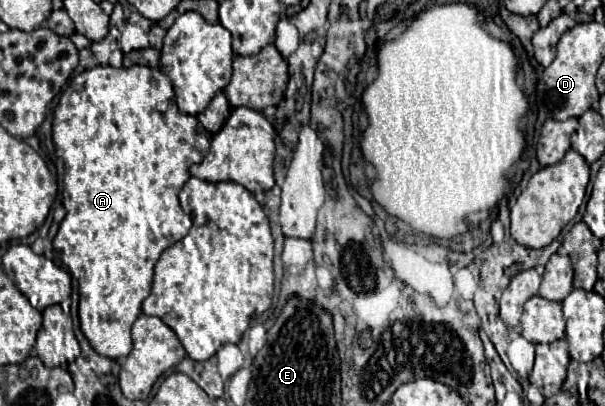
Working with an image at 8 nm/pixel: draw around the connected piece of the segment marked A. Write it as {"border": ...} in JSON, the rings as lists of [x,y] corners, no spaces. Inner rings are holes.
{"border":[[[97,66],[91,70],[81,72],[79,76],[75,76],[71,80],[71,84],[67,86],[67,90],[63,92],[57,108],[55,108],[55,116],[53,116],[53,142],[55,142],[55,154],[57,154],[57,176],[63,182],[63,206],[67,210],[67,216],[63,218],[59,232],[53,240],[53,248],[57,252],[57,256],[61,258],[61,262],[67,266],[67,270],[71,272],[73,278],[77,278],[79,282],[79,320],[81,320],[81,330],[87,336],[87,340],[91,342],[93,350],[101,356],[107,356],[111,360],[117,358],[125,358],[131,352],[131,324],[139,318],[141,314],[141,302],[149,296],[151,292],[151,282],[153,282],[153,266],[159,260],[161,252],[165,248],[169,248],[171,244],[175,244],[177,240],[181,240],[189,228],[191,228],[191,218],[181,210],[179,203],[179,192],[183,188],[183,184],[189,180],[189,166],[197,164],[203,160],[203,156],[209,152],[209,144],[211,144],[211,134],[199,126],[195,116],[183,114],[177,104],[175,104],[175,92],[173,92],[173,84],[169,80],[167,74],[163,74],[159,68],[149,68],[149,66],[131,66],[131,68],[113,68],[113,66]],[[77,94],[79,102],[73,104],[71,96]]]}

